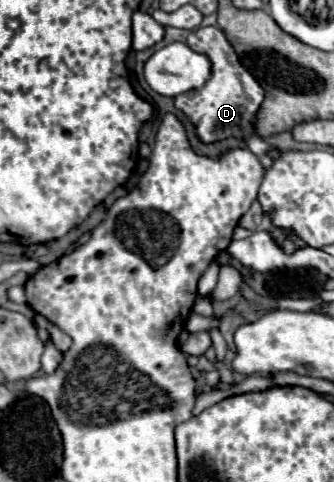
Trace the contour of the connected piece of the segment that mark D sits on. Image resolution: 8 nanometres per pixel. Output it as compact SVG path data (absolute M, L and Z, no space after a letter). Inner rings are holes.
M212 25L212 27L200 27L194 29L188 37L188 45L190 49L194 49L196 53L202 53L210 59L212 63L212 71L210 71L210 79L206 81L206 85L202 89L192 89L188 93L176 95L174 103L176 107L192 119L192 123L196 125L198 137L204 143L212 143L224 137L248 137L254 135L254 117L256 111L264 99L264 89L258 85L258 81L240 65L232 45L226 41L224 33Z

